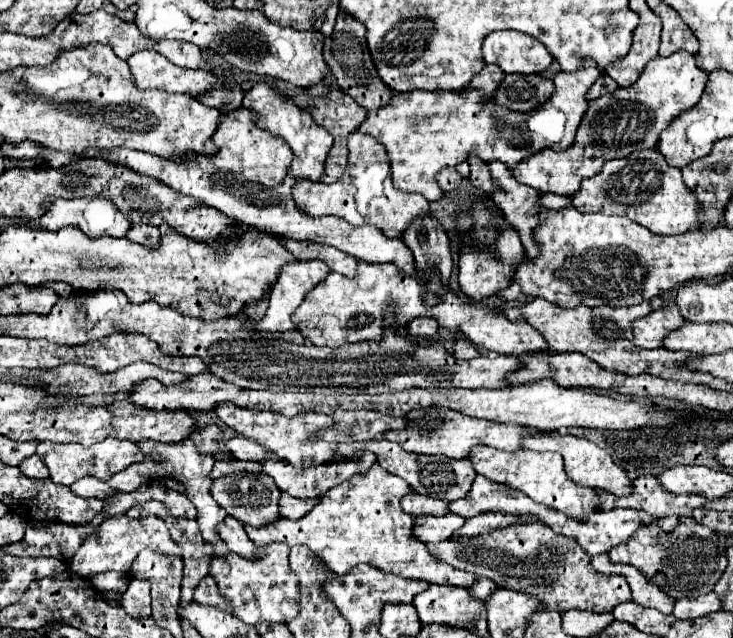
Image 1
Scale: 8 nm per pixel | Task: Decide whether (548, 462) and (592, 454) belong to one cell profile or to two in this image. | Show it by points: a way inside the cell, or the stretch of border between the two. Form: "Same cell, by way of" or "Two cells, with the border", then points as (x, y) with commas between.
Two cells, with the border (523, 448), (539, 452), (560, 453), (564, 460), (564, 469), (567, 476), (575, 484), (597, 490)

